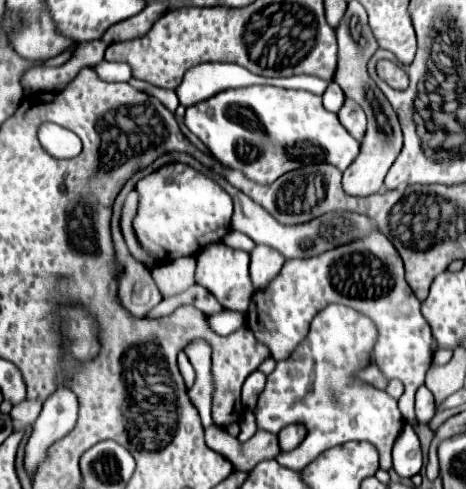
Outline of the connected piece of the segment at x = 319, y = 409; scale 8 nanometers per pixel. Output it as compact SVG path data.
M328 305L324 311L320 311L310 325L310 333L306 335L306 339L294 349L294 353L276 363L274 373L268 375L264 393L260 393L258 405L256 405L256 423L258 429L268 431L268 433L278 433L280 429L288 427L288 425L304 425L306 427L306 439L288 453L280 453L276 457L276 461L284 467L290 467L294 471L304 469L308 463L312 463L322 451L342 445L346 441L368 441L372 443L382 459L382 467L388 471L392 467L392 445L400 433L400 429L404 427L404 419L398 411L396 399L390 397L386 391L380 391L368 383L364 383L362 379L356 377L358 371L366 369L370 363L368 359L372 357L372 349L376 345L376 325L372 323L372 319L368 319L366 315L360 315L358 311L344 307L344 305Z

